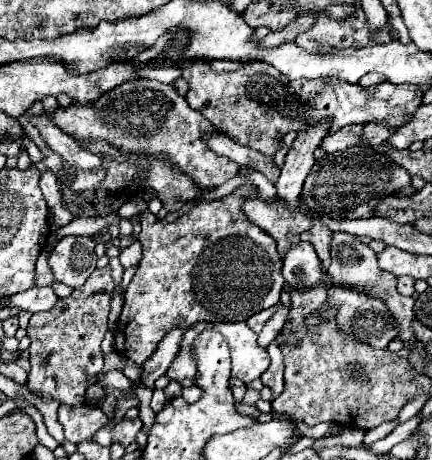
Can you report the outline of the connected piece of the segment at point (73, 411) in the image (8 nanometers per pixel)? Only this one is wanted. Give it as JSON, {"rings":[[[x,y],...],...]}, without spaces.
{"rings":[[[91,404],[81,406],[59,406],[59,422],[65,428],[65,438],[73,444],[91,440],[91,436],[103,428],[109,418],[103,416],[101,408],[95,408]]]}

